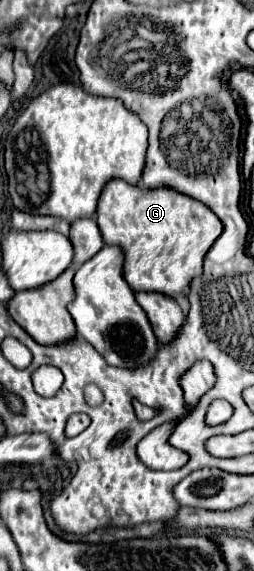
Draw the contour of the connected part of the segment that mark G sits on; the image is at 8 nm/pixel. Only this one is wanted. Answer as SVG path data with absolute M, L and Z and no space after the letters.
M109 180L103 186L103 192L97 202L97 224L105 238L105 244L121 246L125 254L123 262L123 278L133 290L143 292L163 292L163 294L181 294L187 290L193 276L201 274L203 256L213 246L213 242L219 238L223 226L221 220L199 200L193 200L187 194L181 194L173 188L159 186L153 190L145 190L139 186L133 186L123 180Z

